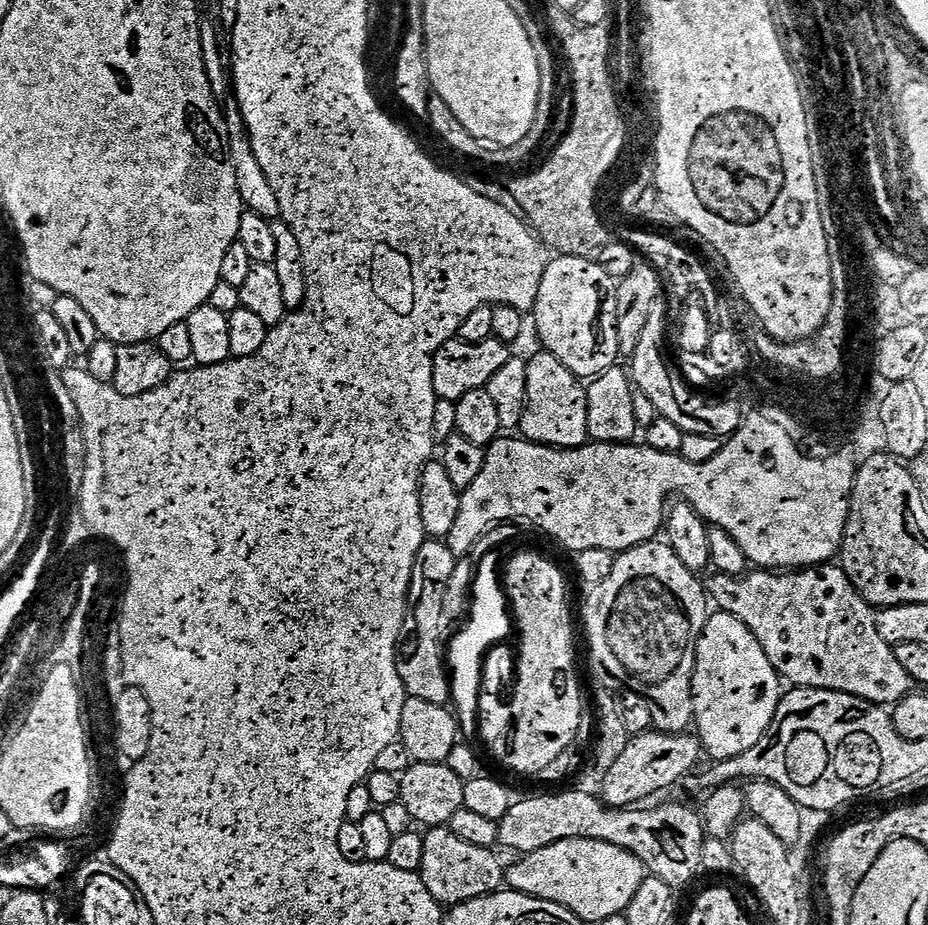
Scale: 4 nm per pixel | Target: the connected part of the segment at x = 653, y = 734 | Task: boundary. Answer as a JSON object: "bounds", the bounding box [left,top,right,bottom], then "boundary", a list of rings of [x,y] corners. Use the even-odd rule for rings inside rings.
{"bounds":[602,730,702,810],"boundary":[[[649,730],[640,735],[633,735],[626,750],[608,772],[603,773],[604,796],[602,800],[609,808],[623,810],[639,805],[647,796],[655,792],[664,792],[672,788],[683,776],[692,772],[692,767],[702,757],[702,745],[692,734],[669,734]]]}

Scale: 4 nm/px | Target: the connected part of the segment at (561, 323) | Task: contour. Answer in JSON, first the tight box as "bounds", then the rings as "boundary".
{"bounds":[534,256,621,378],"boundary":[[[561,256],[549,259],[538,286],[538,298],[534,309],[536,332],[540,335],[543,351],[554,354],[566,370],[581,378],[601,376],[608,368],[617,367],[621,359],[618,350],[618,314],[616,313],[616,285],[595,259],[587,256]]]}

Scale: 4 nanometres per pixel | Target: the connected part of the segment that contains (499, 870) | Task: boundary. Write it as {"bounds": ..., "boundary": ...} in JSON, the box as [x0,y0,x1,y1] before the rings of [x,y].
{"bounds":[420,826,506,906],"boundary":[[[432,826],[423,833],[422,866],[420,877],[430,890],[430,894],[442,906],[451,906],[470,902],[474,898],[488,896],[499,892],[506,884],[506,868],[491,848],[470,846],[470,842],[462,842],[458,834],[454,834],[446,826]]]}

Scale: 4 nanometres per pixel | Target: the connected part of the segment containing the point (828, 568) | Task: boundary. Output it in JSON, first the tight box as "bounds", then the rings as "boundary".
{"bounds":[706,562,910,706],"boundary":[[[829,562],[799,570],[752,570],[743,576],[713,575],[706,591],[719,611],[738,618],[758,638],[766,658],[774,666],[781,681],[798,688],[825,688],[845,692],[872,704],[895,706],[909,695],[910,681],[902,662],[898,662],[893,645],[878,634],[873,605],[861,596],[843,567]]]}

